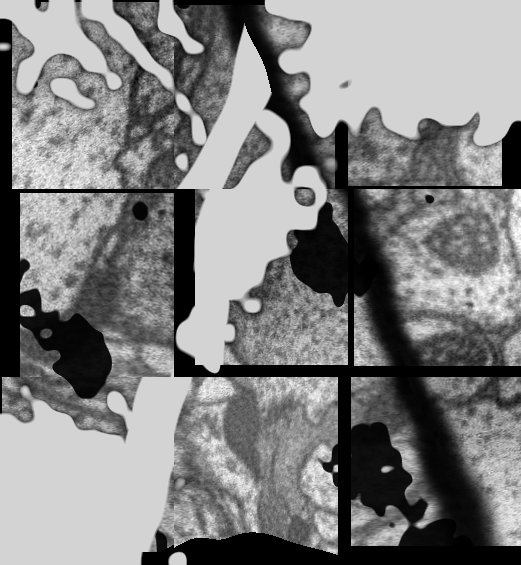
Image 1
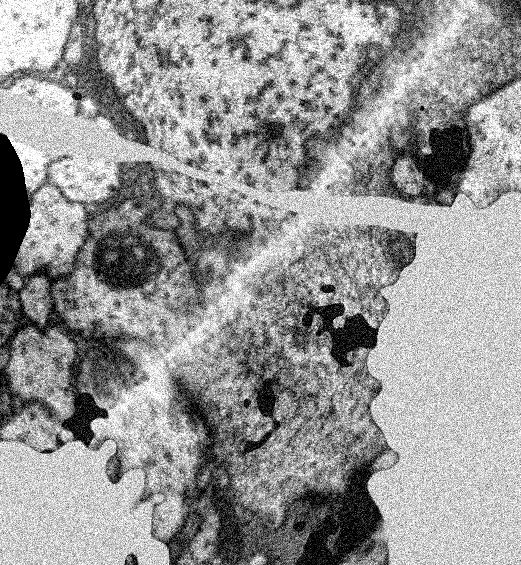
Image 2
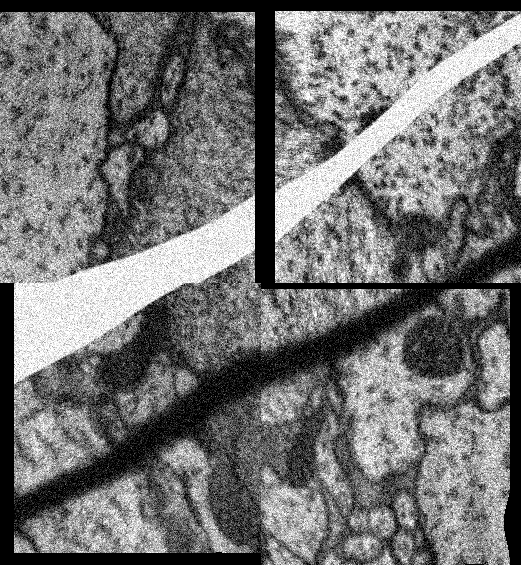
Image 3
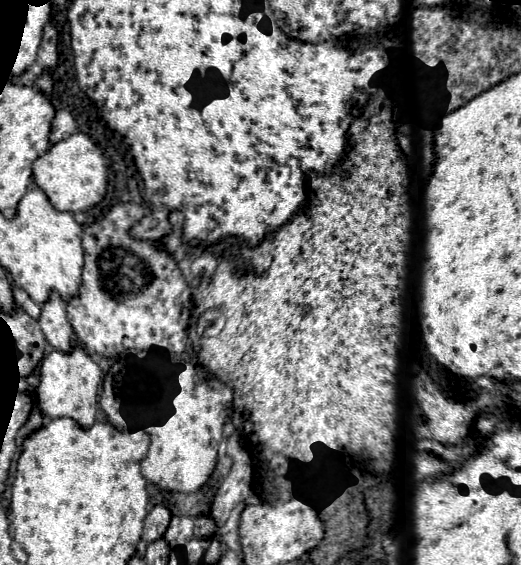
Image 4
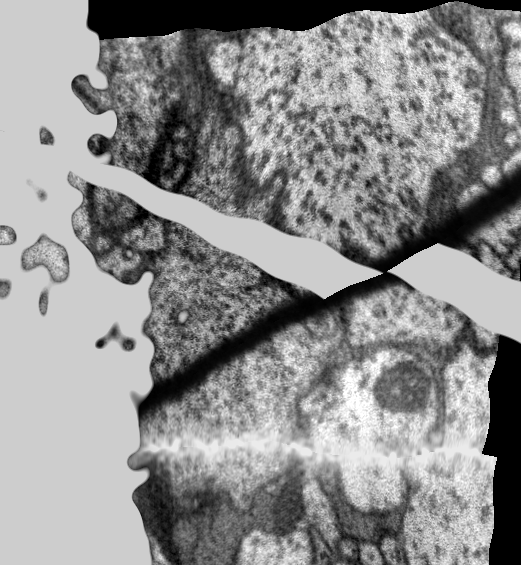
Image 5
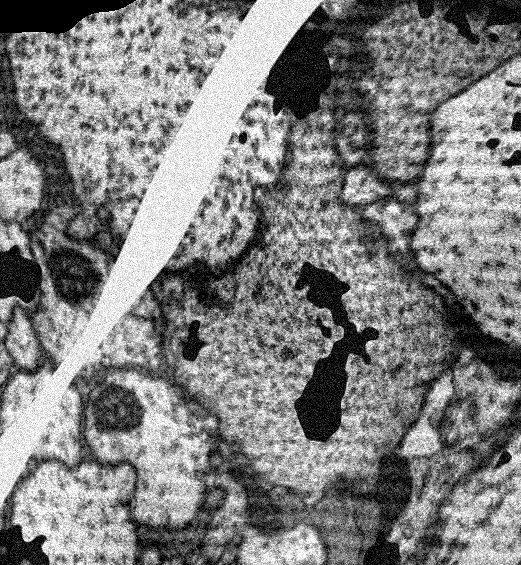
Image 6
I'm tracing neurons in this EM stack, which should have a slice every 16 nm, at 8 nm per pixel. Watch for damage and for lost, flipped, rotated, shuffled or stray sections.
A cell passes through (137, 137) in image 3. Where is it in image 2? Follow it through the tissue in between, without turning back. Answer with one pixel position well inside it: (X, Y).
(407, 178)

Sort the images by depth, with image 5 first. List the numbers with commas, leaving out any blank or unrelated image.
5, 6, 4, 1, 2, 3

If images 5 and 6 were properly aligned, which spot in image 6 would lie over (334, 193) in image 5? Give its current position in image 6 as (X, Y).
(213, 222)

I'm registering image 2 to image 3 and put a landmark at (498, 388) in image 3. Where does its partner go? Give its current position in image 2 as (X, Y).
(52, 392)

